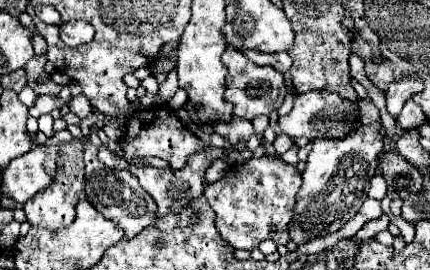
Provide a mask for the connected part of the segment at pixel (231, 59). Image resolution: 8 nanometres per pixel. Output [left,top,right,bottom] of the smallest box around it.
[223,46,287,120]

